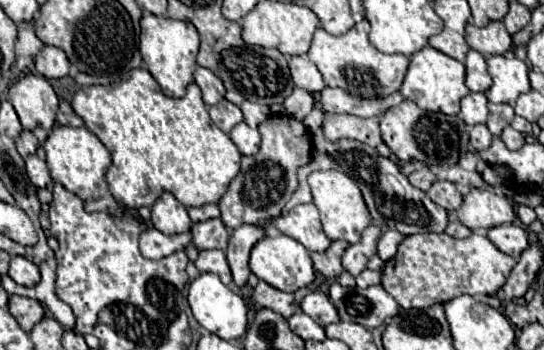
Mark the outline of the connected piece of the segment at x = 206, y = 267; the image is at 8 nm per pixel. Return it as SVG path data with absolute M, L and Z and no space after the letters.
M201 250L199 258L195 260L195 266L197 266L199 272L217 274L221 278L221 282L227 284L227 286L233 282L231 270L229 270L229 264L227 264L223 250Z

